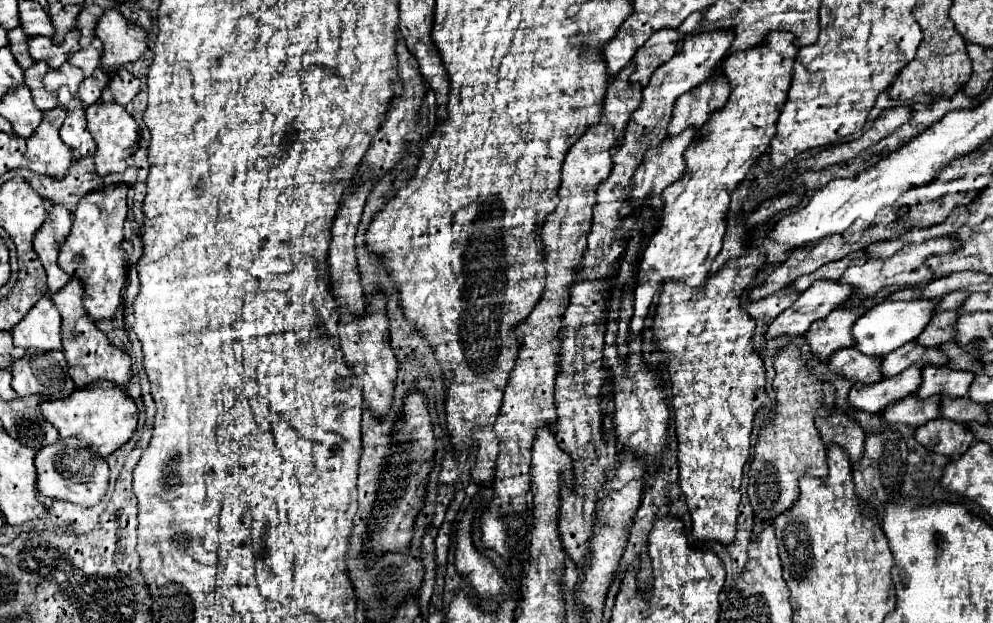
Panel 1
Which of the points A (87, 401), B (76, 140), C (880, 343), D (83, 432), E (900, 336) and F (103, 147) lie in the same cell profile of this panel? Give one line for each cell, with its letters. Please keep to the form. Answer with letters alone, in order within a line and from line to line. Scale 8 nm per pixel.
A D
B
C E
F

